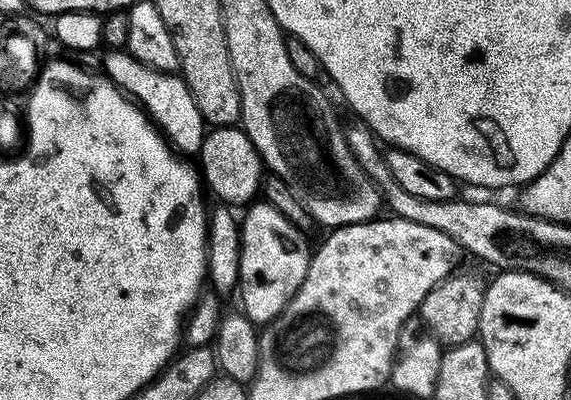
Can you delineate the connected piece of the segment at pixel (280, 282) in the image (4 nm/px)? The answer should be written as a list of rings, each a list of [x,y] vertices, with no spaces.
[[[264,201],[254,202],[246,210],[245,219],[241,221],[241,257],[240,281],[238,283],[239,296],[243,307],[242,312],[259,327],[271,322],[289,303],[291,297],[298,291],[303,277],[309,268],[311,247],[307,245],[304,230],[294,223],[287,221],[277,209]]]

